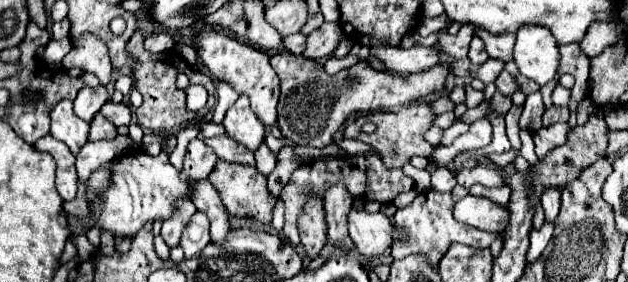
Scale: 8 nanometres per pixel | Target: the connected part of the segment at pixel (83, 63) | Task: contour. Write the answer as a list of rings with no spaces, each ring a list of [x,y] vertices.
[[[83,33],[79,41],[73,39],[73,49],[65,55],[61,65],[65,69],[79,67],[83,71],[95,73],[103,85],[111,81],[111,65],[109,65],[107,47],[101,39],[97,39],[91,33]]]

